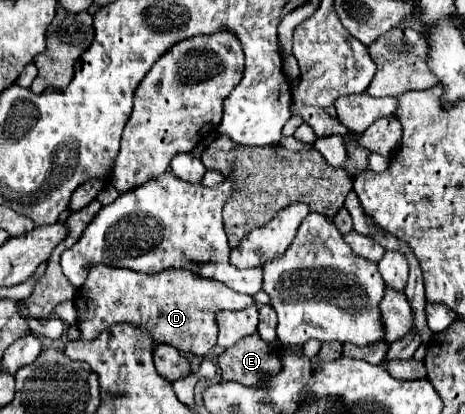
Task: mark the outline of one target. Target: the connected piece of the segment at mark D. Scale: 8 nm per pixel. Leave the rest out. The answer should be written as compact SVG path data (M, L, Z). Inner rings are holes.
M93 265L85 285L75 295L77 327L81 339L95 339L105 327L117 321L141 323L153 333L157 343L169 343L183 353L205 357L217 343L215 313L223 309L245 309L255 305L251 295L237 293L215 279L201 279L189 271L159 271L157 275L141 275L137 271Z

